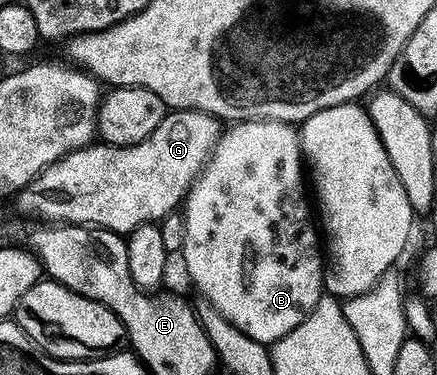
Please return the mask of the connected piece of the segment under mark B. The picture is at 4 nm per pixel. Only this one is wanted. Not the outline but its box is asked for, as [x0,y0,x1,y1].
[181,119,325,345]

